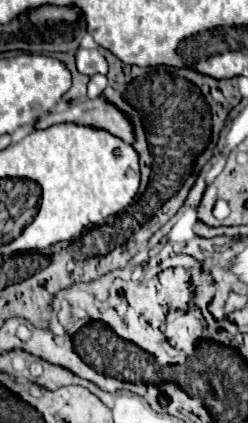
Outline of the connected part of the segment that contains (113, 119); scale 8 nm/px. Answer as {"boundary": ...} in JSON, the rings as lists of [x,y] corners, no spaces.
{"boundary":[[[98,96],[96,100],[86,98],[82,102],[68,104],[62,110],[54,110],[48,116],[42,116],[32,128],[44,130],[64,122],[106,130],[112,136],[118,136],[120,140],[132,144],[132,124],[128,124],[128,116],[124,116],[124,112],[116,112],[116,108],[112,108],[112,104],[108,104],[102,96]]]}

